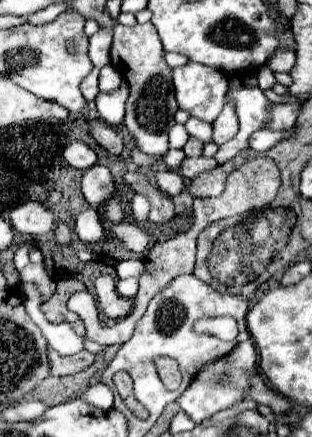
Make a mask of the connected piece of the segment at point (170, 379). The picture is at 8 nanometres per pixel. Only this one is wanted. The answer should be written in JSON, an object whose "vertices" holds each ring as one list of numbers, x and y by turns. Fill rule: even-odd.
{"vertices":[[160,357,156,361,156,367,158,367,158,375,160,375,164,387,168,387,168,389,178,389,180,387,182,377,180,377,180,371,176,367,176,361,172,361,168,357]]}

